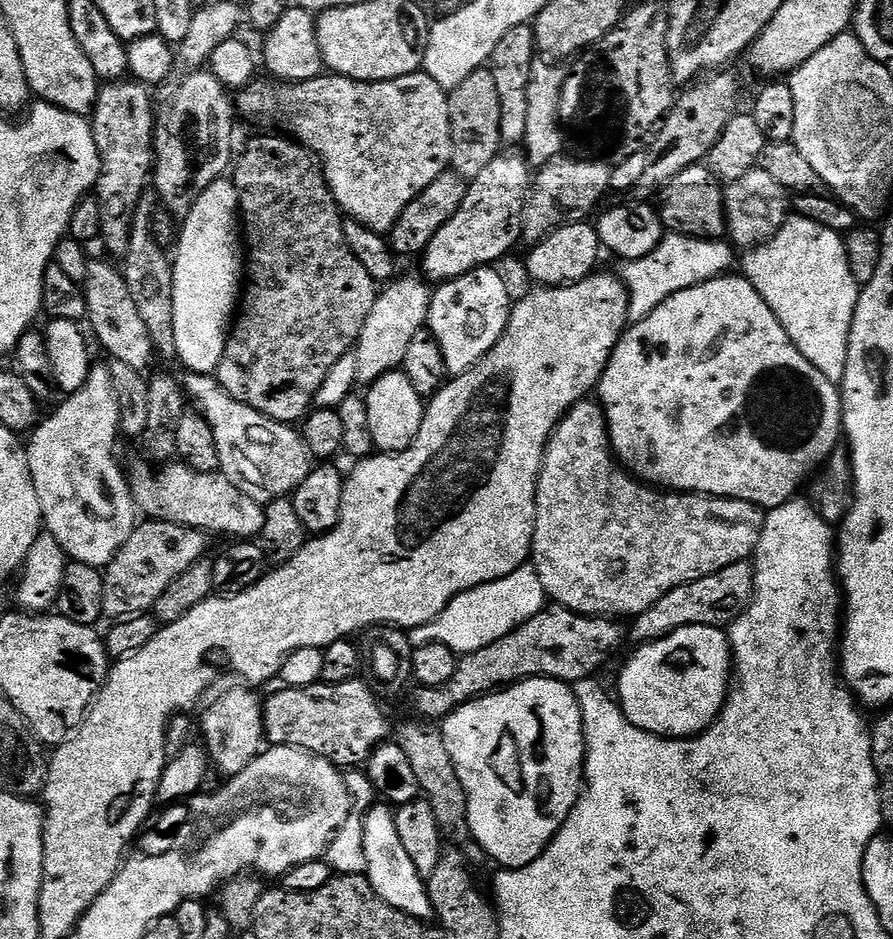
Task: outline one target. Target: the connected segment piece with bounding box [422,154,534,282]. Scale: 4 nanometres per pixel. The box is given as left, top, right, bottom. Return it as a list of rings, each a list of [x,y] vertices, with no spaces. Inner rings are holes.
[[[501,154],[494,162],[490,162],[490,166],[486,166],[486,170],[482,170],[482,174],[478,174],[469,183],[466,198],[462,198],[462,206],[458,206],[458,214],[454,214],[454,218],[450,218],[450,222],[446,222],[446,226],[442,226],[438,234],[434,234],[427,250],[422,253],[423,275],[429,281],[436,280],[435,282],[453,280],[475,268],[495,265],[495,260],[502,259],[516,243],[519,245],[524,234],[524,207],[533,179],[530,165],[523,155]]]

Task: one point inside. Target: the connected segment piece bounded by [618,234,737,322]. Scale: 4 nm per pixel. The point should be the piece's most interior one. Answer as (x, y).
(679, 262)

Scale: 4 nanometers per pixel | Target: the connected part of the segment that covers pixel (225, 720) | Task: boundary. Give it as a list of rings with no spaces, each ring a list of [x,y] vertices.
[[[239,687],[240,688],[232,688],[229,692],[222,693],[221,696],[205,710],[204,717],[199,717],[198,720],[198,728],[202,733],[203,743],[208,749],[211,763],[214,765],[215,771],[219,772],[221,777],[224,778],[231,778],[238,775],[242,770],[246,770],[246,766],[250,766],[250,762],[254,762],[254,758],[260,755],[266,744],[262,696],[256,693],[259,691],[253,690],[251,687]]]

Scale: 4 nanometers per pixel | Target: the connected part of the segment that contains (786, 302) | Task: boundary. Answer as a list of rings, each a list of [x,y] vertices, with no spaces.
[[[792,214],[788,217],[788,223],[780,227],[778,234],[774,234],[774,238],[770,238],[765,244],[759,244],[757,248],[747,249],[746,256],[748,281],[752,283],[754,290],[758,290],[758,294],[762,294],[766,306],[774,310],[786,334],[790,334],[790,342],[794,342],[794,346],[802,350],[802,358],[806,358],[810,366],[815,366],[820,373],[826,374],[826,378],[830,378],[832,384],[839,386],[846,374],[850,330],[861,290],[854,274],[850,274],[844,236],[822,226],[822,222],[812,222],[810,218]]]

